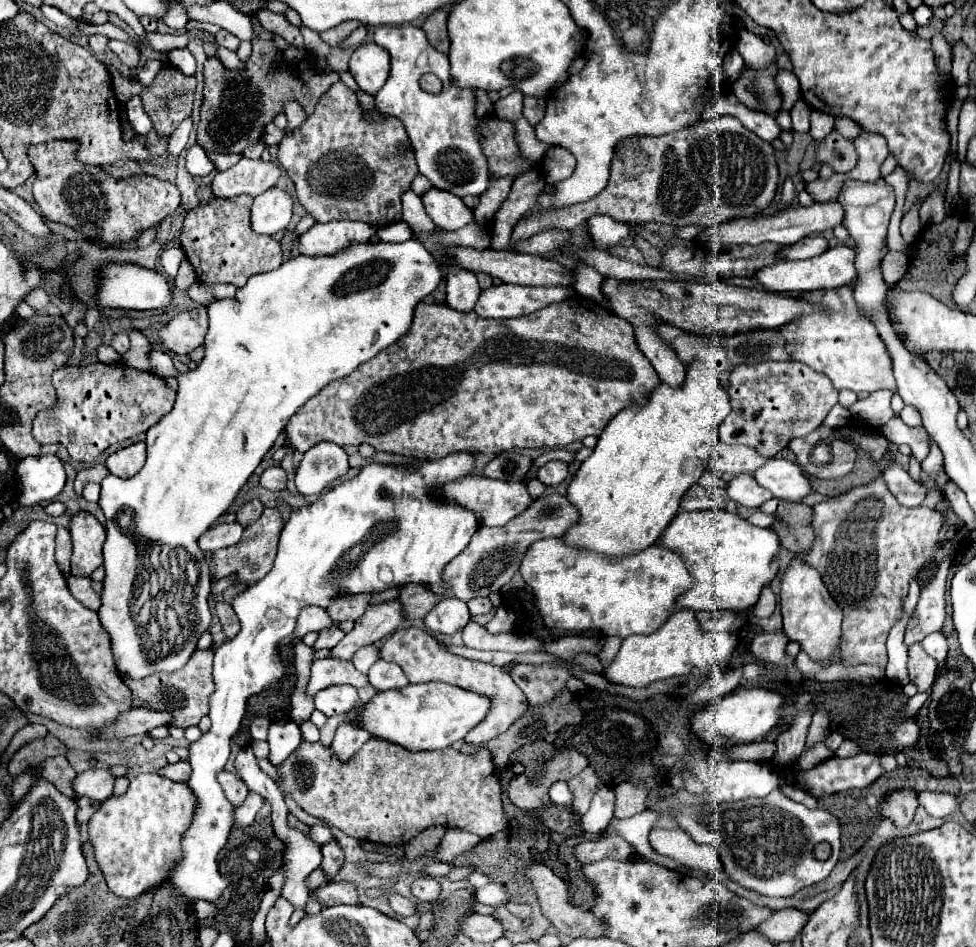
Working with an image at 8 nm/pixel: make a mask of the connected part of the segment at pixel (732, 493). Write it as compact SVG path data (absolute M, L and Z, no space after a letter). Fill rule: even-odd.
M751 474L735 476L727 484L727 496L741 506L755 506L755 508L759 508L763 502L773 498L773 494L767 492L767 488L759 486Z

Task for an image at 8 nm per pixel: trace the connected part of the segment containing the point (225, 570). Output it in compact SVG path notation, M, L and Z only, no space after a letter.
M265 508L261 518L255 520L253 524L249 524L241 536L241 540L235 546L229 548L221 548L213 552L213 576L215 580L227 578L231 574L235 574L235 582L239 584L255 584L259 582L271 568L273 568L273 560L277 554L277 544L279 544L279 534L283 530L283 516L277 508Z

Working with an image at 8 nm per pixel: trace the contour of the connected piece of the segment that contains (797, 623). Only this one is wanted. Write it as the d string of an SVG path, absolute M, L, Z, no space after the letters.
M793 558L789 570L781 582L781 614L783 632L789 640L799 642L801 650L819 664L845 664L841 656L841 620L843 612L833 600L829 590L823 586L821 576L815 568L803 564L801 558Z

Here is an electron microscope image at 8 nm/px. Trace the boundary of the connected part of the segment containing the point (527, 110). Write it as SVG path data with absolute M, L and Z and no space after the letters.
M525 96L523 100L523 116L529 120L529 124L537 124L543 118L545 112L545 100L543 98L533 98L533 96Z

